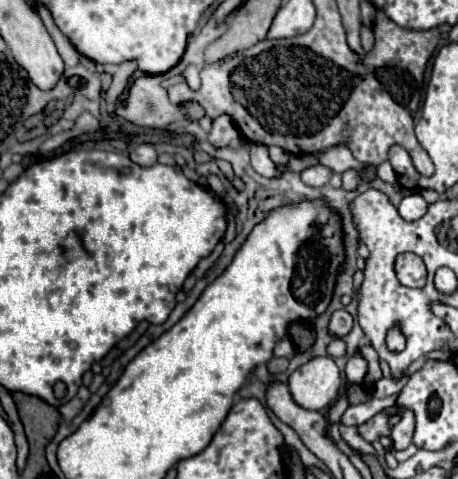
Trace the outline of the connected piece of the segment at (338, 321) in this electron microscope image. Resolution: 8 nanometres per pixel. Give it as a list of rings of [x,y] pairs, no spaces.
[[[344,309],[334,311],[328,323],[328,333],[336,339],[342,339],[342,335],[348,335],[350,329],[352,329],[352,315]]]

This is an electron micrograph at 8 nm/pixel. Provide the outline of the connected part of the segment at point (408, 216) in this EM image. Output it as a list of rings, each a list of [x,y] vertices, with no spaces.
[[[412,193],[412,195],[406,195],[400,205],[398,205],[398,213],[406,219],[406,221],[416,221],[420,219],[428,209],[428,203],[424,201],[424,197],[420,193]]]

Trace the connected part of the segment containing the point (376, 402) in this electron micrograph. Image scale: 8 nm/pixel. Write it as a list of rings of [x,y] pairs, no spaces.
[[[396,395],[386,397],[386,399],[376,399],[376,397],[372,397],[372,399],[370,399],[370,401],[366,401],[366,403],[350,405],[350,407],[346,409],[346,413],[342,415],[340,423],[342,423],[342,425],[346,425],[346,427],[350,427],[350,425],[360,425],[360,423],[368,421],[370,417],[378,415],[382,409],[386,409],[386,407],[394,405],[394,401],[396,401]]]

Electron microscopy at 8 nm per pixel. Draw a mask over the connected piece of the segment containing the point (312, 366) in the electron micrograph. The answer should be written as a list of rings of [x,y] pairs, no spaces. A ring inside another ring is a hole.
[[[314,357],[288,377],[294,401],[304,409],[322,411],[338,395],[342,385],[340,369],[332,357]]]

